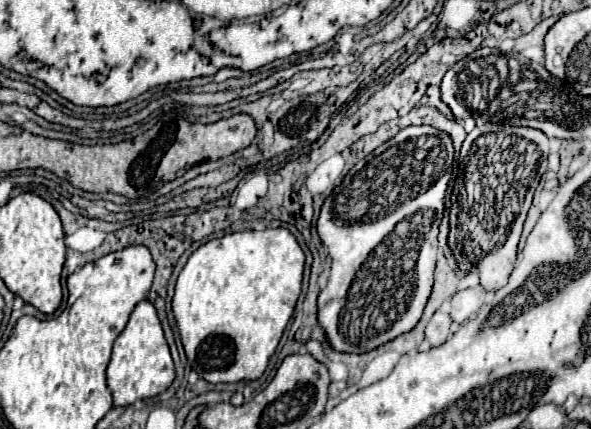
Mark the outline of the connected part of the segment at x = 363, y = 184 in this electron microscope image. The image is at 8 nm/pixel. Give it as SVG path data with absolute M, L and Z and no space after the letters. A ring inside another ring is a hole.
M427 124L407 126L367 158L359 160L343 184L325 200L317 232L333 264L329 284L319 294L319 322L335 350L363 354L413 330L419 322L433 286L433 268L439 256L437 234L445 210L445 192L453 176L453 156L455 148L447 132ZM397 226L401 226L401 234L393 234Z

